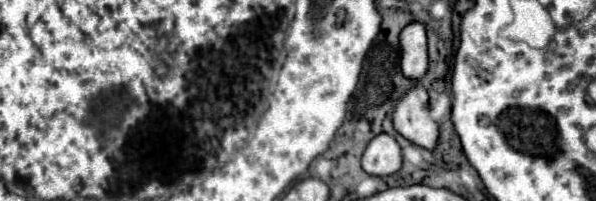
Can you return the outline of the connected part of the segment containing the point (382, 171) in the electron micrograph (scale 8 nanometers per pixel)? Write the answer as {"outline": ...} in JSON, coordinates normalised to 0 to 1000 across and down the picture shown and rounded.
{"outline":[[[653,667],[629,677],[612,756],[606,826],[622,876],[656,876],[673,836],[673,736]]]}

